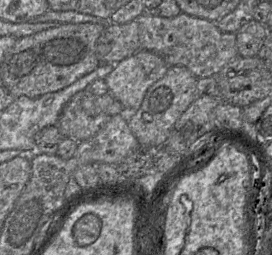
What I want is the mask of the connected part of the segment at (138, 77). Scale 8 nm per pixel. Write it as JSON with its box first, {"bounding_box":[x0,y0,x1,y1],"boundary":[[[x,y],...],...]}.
{"bounding_box":[104,49,169,115],"boundary":[[[140,49],[115,64],[104,80],[108,92],[122,104],[127,115],[138,110],[147,89],[162,78],[169,67],[158,54]]]}

